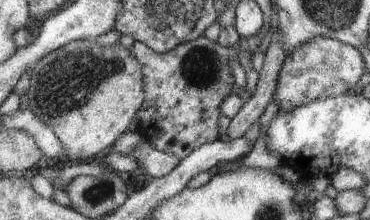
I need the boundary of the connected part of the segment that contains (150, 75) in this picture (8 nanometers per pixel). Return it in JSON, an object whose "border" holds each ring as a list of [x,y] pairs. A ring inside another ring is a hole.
{"border":[[[205,36],[195,38],[192,42],[183,42],[166,53],[157,53],[140,41],[134,42],[129,50],[143,67],[143,90],[146,95],[142,108],[136,113],[137,131],[141,136],[148,142],[152,141],[159,151],[175,154],[179,159],[186,158],[203,144],[218,139],[218,106],[230,92],[233,92],[232,62],[238,62],[238,49],[237,46],[224,48],[217,41],[209,40]]]}

